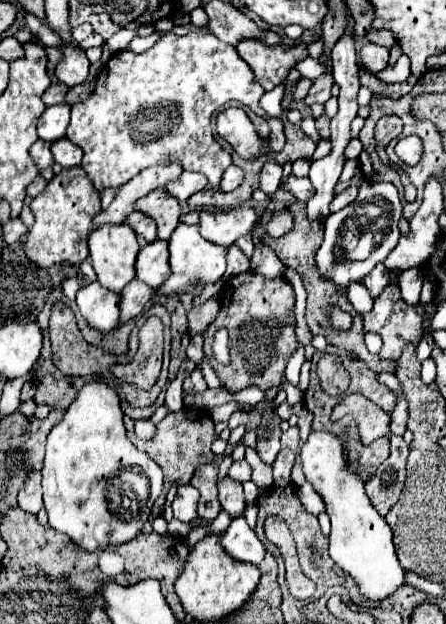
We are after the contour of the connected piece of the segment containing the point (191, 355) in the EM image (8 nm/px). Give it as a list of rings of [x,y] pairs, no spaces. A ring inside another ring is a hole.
[[[195,335],[191,337],[190,344],[186,350],[187,358],[192,360],[197,368],[200,368],[204,356],[203,342],[202,335]]]

